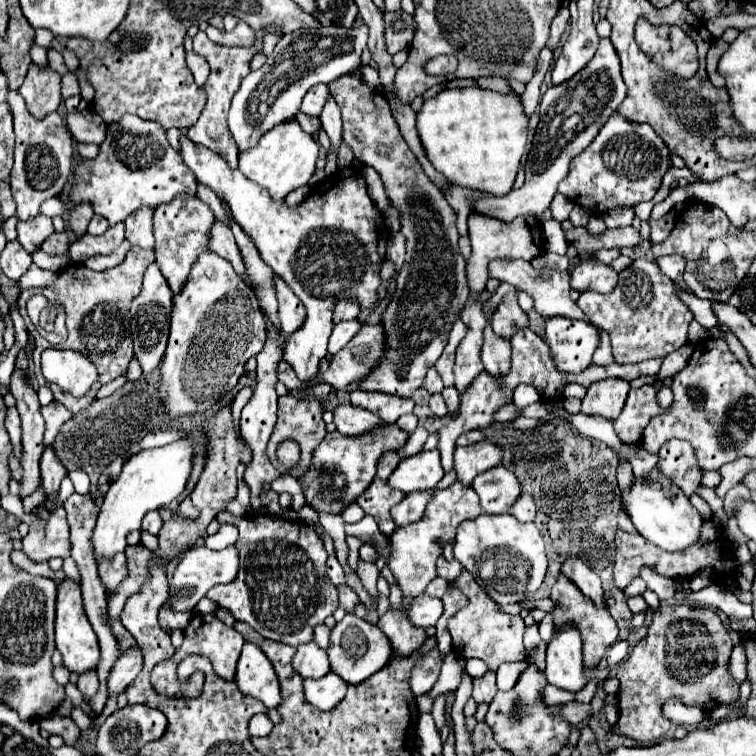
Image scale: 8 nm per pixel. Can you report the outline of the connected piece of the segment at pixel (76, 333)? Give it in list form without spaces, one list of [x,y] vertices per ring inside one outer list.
[[[132,247],[126,255],[126,259],[106,271],[92,271],[84,263],[72,263],[66,265],[54,279],[50,287],[42,289],[30,289],[32,293],[42,293],[48,301],[62,305],[66,313],[66,327],[68,327],[68,341],[62,345],[64,349],[76,349],[90,357],[90,361],[98,369],[98,381],[84,397],[74,397],[70,393],[64,393],[56,385],[52,385],[54,399],[60,401],[66,409],[72,413],[78,413],[86,409],[90,403],[94,403],[96,391],[104,385],[114,381],[116,377],[124,375],[130,359],[132,359],[132,337],[130,337],[130,303],[142,289],[142,275],[144,269],[156,259],[154,249],[142,249]]]

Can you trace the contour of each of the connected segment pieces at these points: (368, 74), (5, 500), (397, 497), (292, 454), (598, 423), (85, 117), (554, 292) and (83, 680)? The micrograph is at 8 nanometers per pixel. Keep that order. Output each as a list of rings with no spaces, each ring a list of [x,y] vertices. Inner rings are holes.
[[[370,65],[363,66],[361,73],[365,83],[372,90],[377,90],[380,87],[379,73],[377,70],[372,68]]]
[[[7,494],[5,496],[1,496],[1,507],[9,512],[14,514],[20,521],[26,521],[26,523],[32,523],[34,519],[36,519],[36,515],[28,515],[23,512],[22,501],[19,497]]]
[[[396,451],[388,453],[388,465],[386,465],[386,455],[380,459],[378,463],[378,473],[376,479],[372,481],[372,485],[366,489],[366,493],[362,493],[362,497],[356,501],[366,515],[372,515],[374,521],[380,527],[380,533],[384,535],[392,535],[396,529],[396,523],[392,521],[390,509],[394,505],[398,505],[406,493],[400,493],[398,489],[392,489],[388,485],[388,477],[390,473],[398,467],[400,463],[400,455]]]
[[[284,441],[284,445],[280,445],[280,449],[278,449],[278,459],[284,465],[296,465],[296,461],[300,459],[300,449],[296,449],[296,445],[292,445],[292,441]]]
[[[564,409],[554,411],[554,415],[556,415],[556,417],[562,417],[562,419],[566,419],[566,421],[570,421],[584,437],[590,437],[590,439],[596,439],[596,441],[606,443],[606,445],[614,449],[618,455],[635,453],[637,451],[636,446],[622,443],[618,435],[614,433],[612,421],[608,421],[608,419],[604,419],[604,417],[586,415],[586,413],[574,413],[574,415],[572,415],[572,413],[566,413]]]
[[[84,109],[80,113],[68,113],[66,125],[68,125],[68,131],[72,131],[72,137],[80,143],[100,145],[100,141],[104,141],[106,123],[92,109]]]
[[[494,259],[488,265],[488,275],[492,279],[498,279],[500,283],[510,283],[518,291],[528,293],[534,299],[534,309],[544,315],[544,317],[572,317],[572,319],[582,319],[584,313],[576,305],[576,301],[570,299],[570,271],[536,271],[530,261],[522,259]]]
[[[84,673],[80,679],[78,679],[78,685],[76,685],[82,695],[84,695],[84,701],[90,703],[90,699],[94,697],[94,693],[98,693],[98,677],[94,673]]]

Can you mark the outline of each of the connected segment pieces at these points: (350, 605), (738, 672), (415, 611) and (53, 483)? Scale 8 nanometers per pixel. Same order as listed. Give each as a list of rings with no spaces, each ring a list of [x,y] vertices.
[[[348,585],[338,587],[338,593],[340,593],[340,607],[342,607],[346,613],[352,613],[354,607],[360,603],[360,599],[356,597],[356,593],[354,593]]]
[[[744,639],[734,647],[732,659],[730,659],[730,673],[738,679],[744,681],[746,677],[746,651],[744,651]]]
[[[420,595],[414,599],[412,607],[410,607],[410,619],[418,625],[418,627],[430,627],[436,625],[436,621],[442,615],[442,599],[438,597],[430,597],[430,595]]]
[[[46,447],[42,457],[40,457],[40,477],[42,477],[42,489],[44,489],[44,503],[42,507],[46,507],[48,503],[56,503],[58,491],[60,491],[60,481],[66,475],[66,469],[60,467],[60,463],[56,461],[56,455],[52,453],[52,447]]]

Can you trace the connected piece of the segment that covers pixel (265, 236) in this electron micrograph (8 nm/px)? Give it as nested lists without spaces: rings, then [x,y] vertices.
[[[184,135],[180,141],[182,141],[180,155],[184,163],[192,169],[196,179],[212,187],[218,193],[218,197],[228,203],[236,223],[242,225],[242,229],[252,237],[266,265],[270,265],[276,271],[276,275],[282,277],[288,283],[288,287],[294,291],[294,295],[304,303],[308,317],[300,327],[300,331],[288,335],[288,345],[284,347],[284,361],[288,361],[288,365],[296,371],[302,383],[312,381],[318,373],[320,361],[326,356],[326,345],[334,327],[334,321],[332,321],[334,305],[346,297],[356,297],[362,305],[368,305],[368,307],[372,307],[378,301],[380,265],[386,257],[386,225],[384,225],[382,213],[378,211],[374,201],[368,197],[362,171],[352,167],[338,169],[336,175],[326,177],[322,187],[312,189],[312,193],[300,205],[288,207],[284,201],[272,199],[264,187],[246,179],[238,169],[232,171],[222,161],[222,157],[216,157],[216,153],[212,153],[210,149],[204,149],[202,145],[194,145]]]

